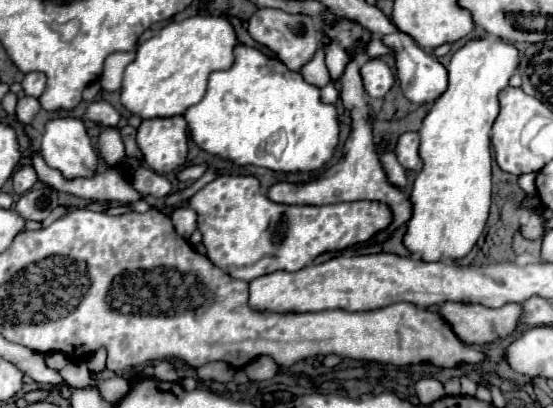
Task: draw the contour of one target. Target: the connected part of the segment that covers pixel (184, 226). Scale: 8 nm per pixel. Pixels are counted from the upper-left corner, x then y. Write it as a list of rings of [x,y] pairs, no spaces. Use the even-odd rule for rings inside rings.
[[[191,207],[175,209],[175,211],[171,213],[171,221],[173,221],[175,231],[177,231],[185,241],[189,241],[191,233],[197,229],[197,213],[195,213]]]

